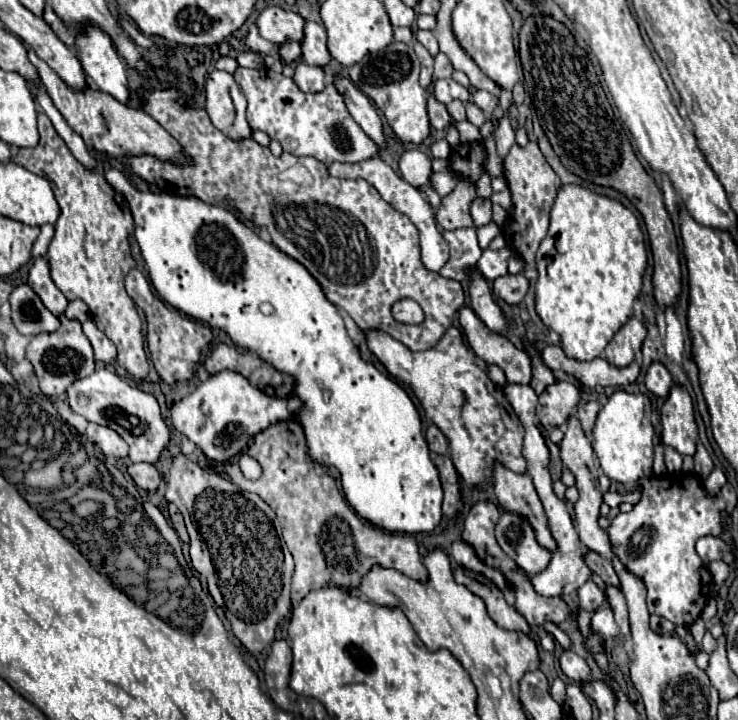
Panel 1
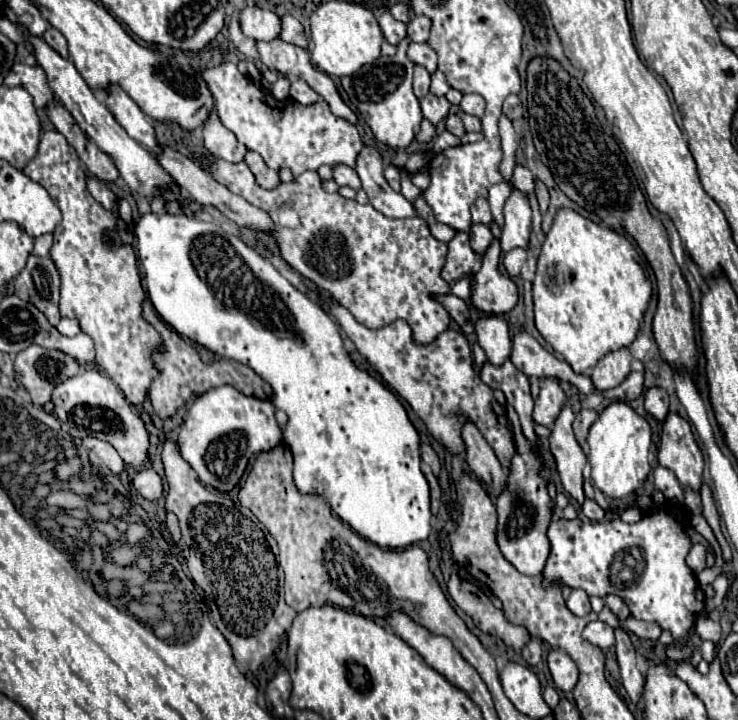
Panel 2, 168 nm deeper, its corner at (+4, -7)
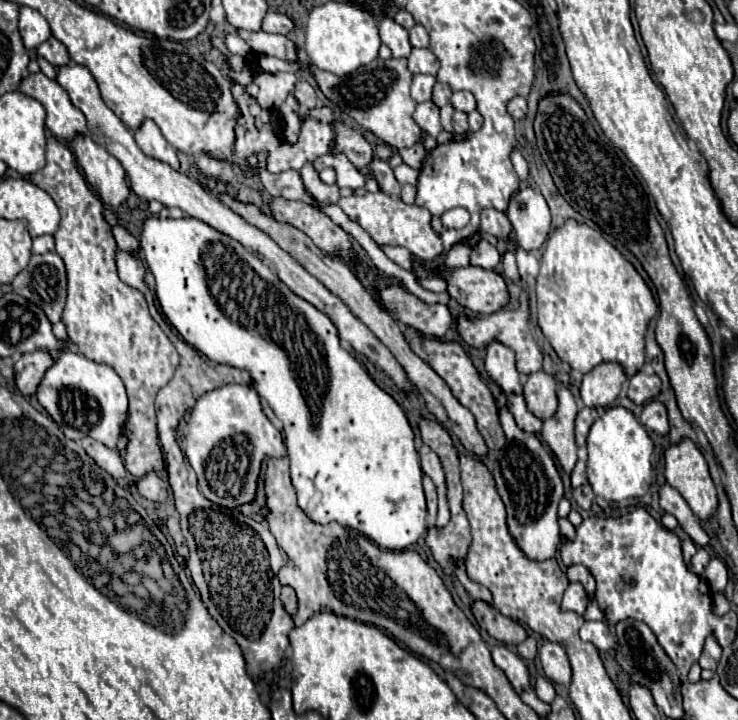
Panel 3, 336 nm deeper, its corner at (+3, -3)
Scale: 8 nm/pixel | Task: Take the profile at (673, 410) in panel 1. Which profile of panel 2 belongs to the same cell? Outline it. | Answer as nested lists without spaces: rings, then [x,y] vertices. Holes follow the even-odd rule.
[[[669,412],[661,430],[659,464],[673,470],[681,486],[701,488],[703,480],[703,452],[695,440],[691,424],[677,412]]]

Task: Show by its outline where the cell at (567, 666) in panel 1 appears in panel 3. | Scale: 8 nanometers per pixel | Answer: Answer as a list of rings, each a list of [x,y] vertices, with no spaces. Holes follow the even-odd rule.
[[[544,640],[540,648],[540,662],[544,668],[544,674],[556,682],[568,686],[572,680],[572,668],[568,662],[568,656],[560,644],[554,644],[550,640]]]

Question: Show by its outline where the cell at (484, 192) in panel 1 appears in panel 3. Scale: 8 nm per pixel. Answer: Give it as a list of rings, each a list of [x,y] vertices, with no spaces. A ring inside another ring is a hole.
[[[484,210],[482,214],[482,224],[480,224],[480,232],[492,234],[498,240],[508,240],[512,234],[512,226],[510,220],[504,212],[498,210]]]

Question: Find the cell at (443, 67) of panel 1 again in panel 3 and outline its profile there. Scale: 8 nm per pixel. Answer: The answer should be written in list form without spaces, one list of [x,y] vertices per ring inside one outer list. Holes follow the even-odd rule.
[[[436,82],[434,94],[432,94],[432,102],[434,102],[438,108],[442,108],[442,106],[446,106],[446,104],[450,102],[450,96],[452,96],[452,90],[448,90],[448,86]]]

